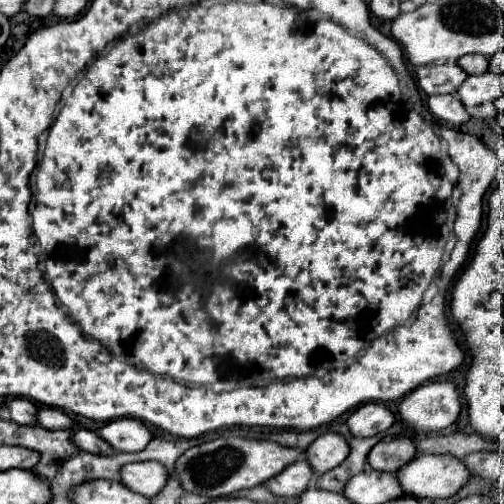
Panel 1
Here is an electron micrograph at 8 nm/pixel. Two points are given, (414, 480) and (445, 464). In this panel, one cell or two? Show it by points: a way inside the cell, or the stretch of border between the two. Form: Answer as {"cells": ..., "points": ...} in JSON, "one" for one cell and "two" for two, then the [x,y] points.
{"cells":"one","points":[[427,468]]}

